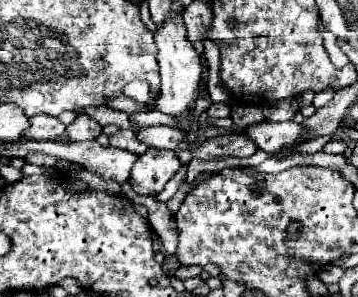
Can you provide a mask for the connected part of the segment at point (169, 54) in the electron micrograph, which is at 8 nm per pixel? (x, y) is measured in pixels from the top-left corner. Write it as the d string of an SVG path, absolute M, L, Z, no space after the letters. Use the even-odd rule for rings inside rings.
M173 18L163 26L163 30L155 32L155 44L159 48L159 68L161 68L161 96L151 102L151 106L163 114L179 116L189 112L199 98L199 82L201 82L201 60L195 52L193 44L187 40L185 24L179 18Z

